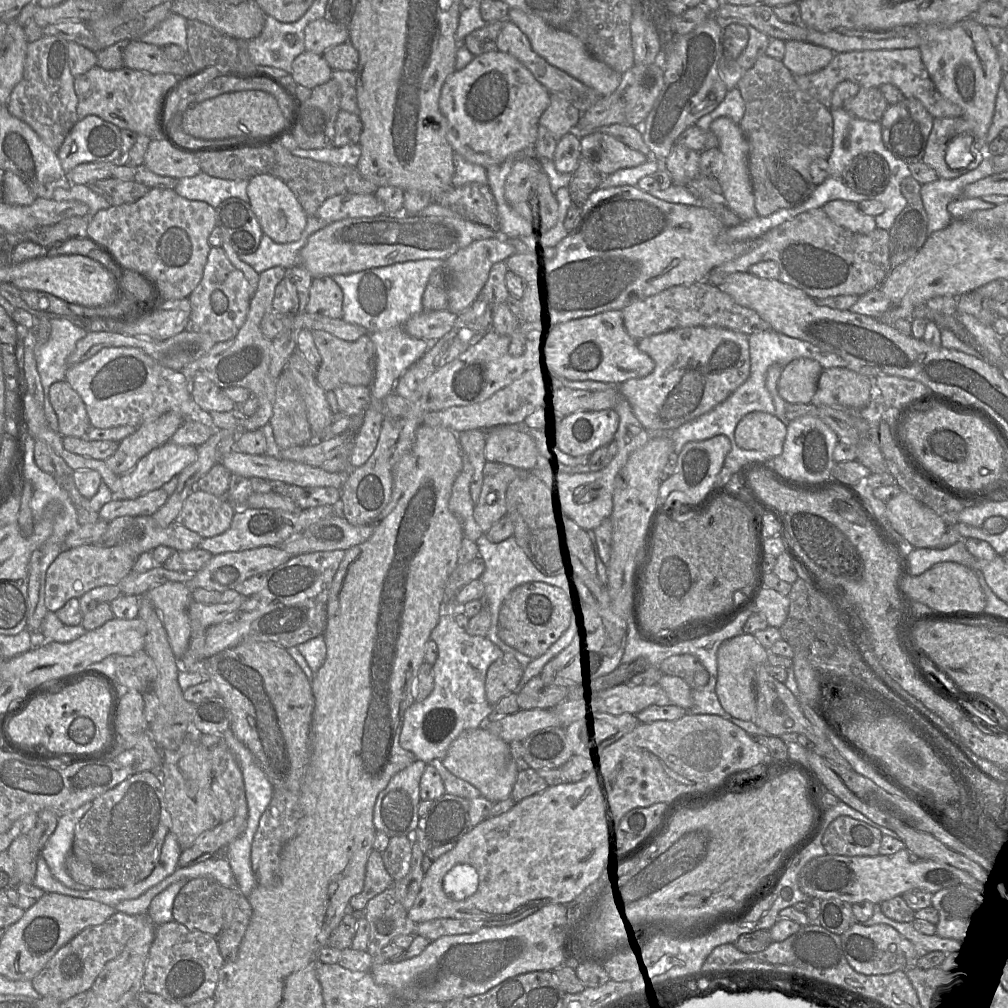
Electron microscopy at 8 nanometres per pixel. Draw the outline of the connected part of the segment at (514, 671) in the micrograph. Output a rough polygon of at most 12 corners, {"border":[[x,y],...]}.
{"border":[[510,653],[488,668],[491,705],[517,692],[523,667]]}

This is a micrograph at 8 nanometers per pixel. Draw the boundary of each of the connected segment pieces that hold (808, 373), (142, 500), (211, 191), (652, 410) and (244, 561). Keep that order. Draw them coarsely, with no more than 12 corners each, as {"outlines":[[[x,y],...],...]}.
{"outlines":[[[810,358],[783,367],[779,394],[789,403],[810,403],[823,369]],[[159,488],[134,499],[113,499],[99,519],[152,516],[168,498]],[[201,171],[178,179],[174,191],[216,208],[231,197],[249,203],[248,180]],[[678,328],[641,339],[653,371],[616,387],[650,432],[725,401],[749,336]],[[281,547],[227,552],[212,558],[186,584],[234,590],[292,556]]]}

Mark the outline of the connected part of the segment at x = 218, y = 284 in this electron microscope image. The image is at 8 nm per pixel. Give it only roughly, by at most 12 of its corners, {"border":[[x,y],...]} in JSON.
{"border":[[211,247],[185,330],[215,343],[246,320],[250,285]]}

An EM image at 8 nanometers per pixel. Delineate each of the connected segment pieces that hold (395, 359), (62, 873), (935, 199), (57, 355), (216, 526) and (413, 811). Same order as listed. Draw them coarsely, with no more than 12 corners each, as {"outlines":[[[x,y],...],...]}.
{"outlines":[[[440,259],[332,276],[341,319],[374,344],[373,402],[351,453],[376,448],[382,400],[431,345],[404,326]],[[87,802],[60,815],[40,853],[56,879],[78,891],[91,887],[71,878],[66,859]],[[983,157],[955,179],[923,184],[921,196],[928,235],[953,221],[947,207],[967,185],[994,173]],[[51,319],[46,341],[30,341],[43,387],[45,417],[57,433],[50,386],[65,380],[67,358],[87,333]],[[195,489],[175,523],[203,539],[225,532],[236,507]],[[416,759],[376,800],[373,822],[390,838],[412,837],[420,819]]]}

